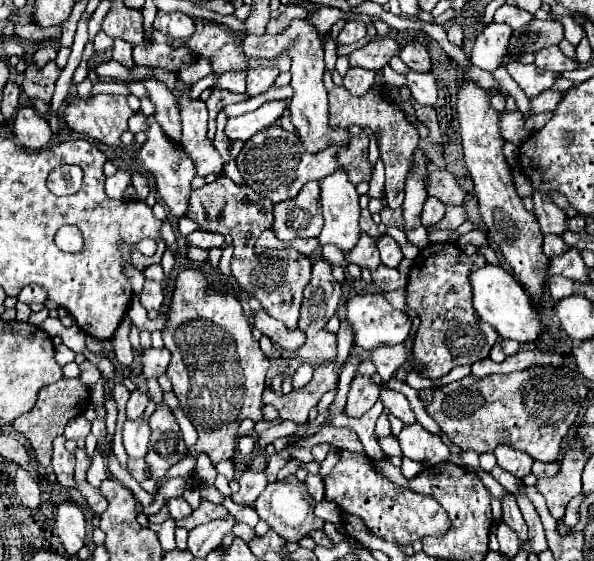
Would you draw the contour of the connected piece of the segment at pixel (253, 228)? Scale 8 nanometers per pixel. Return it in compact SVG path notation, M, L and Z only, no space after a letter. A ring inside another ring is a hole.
M229 177L205 183L193 189L189 195L189 209L185 217L197 221L199 229L231 235L235 243L231 275L237 281L239 291L245 299L257 297L263 309L273 317L283 321L287 327L297 327L299 307L303 299L303 287L311 277L311 259L293 247L287 249L265 249L265 253L255 251L255 241L267 229L273 229L273 203L271 199L259 197L247 185L237 185Z

